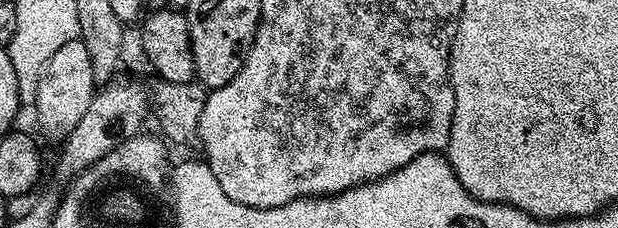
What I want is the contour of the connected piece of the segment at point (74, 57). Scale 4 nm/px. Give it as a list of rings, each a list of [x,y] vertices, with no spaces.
[[[81,40],[64,44],[53,53],[42,69],[38,78],[38,87],[32,103],[32,109],[38,113],[38,122],[50,134],[67,136],[80,123],[81,117],[88,111],[88,106],[96,93],[92,74],[92,61],[88,49]]]

